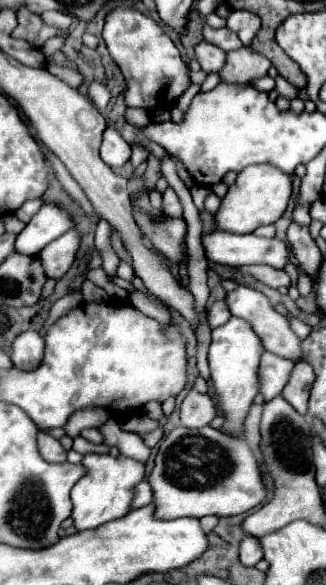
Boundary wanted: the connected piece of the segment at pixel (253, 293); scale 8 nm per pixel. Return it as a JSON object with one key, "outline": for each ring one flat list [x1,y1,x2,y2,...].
{"outline":[[237,286,233,292,227,292,225,296,225,302,229,306,229,312,231,316,237,316,237,318,243,318,251,324,253,332,261,338,263,342,263,348,267,352,273,352,281,357,298,361,301,357,301,340,291,332,289,324,281,314,277,314,271,306,271,302,257,290,249,288,249,286]]}

